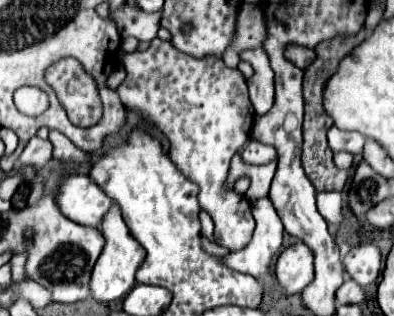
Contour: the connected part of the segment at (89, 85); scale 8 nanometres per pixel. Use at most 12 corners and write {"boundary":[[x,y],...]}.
{"boundary":[[77,59],[49,65],[73,125],[97,125],[103,103],[97,83]]}

